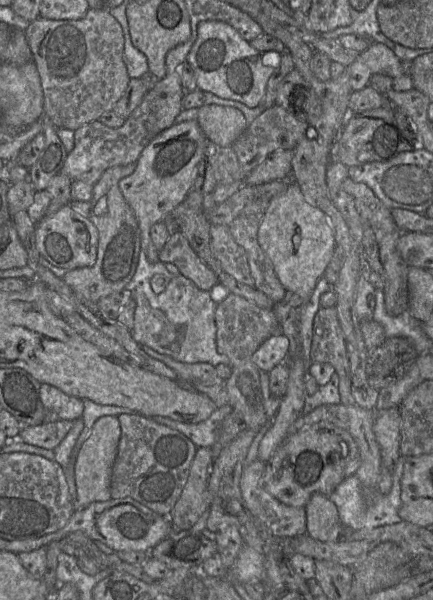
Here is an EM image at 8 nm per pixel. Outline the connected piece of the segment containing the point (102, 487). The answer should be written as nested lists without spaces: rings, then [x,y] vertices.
[[[102,416],[95,422],[75,461],[75,484],[77,489],[75,509],[84,508],[92,502],[103,502],[112,499],[111,476],[118,453],[120,437],[121,426],[117,416]]]

